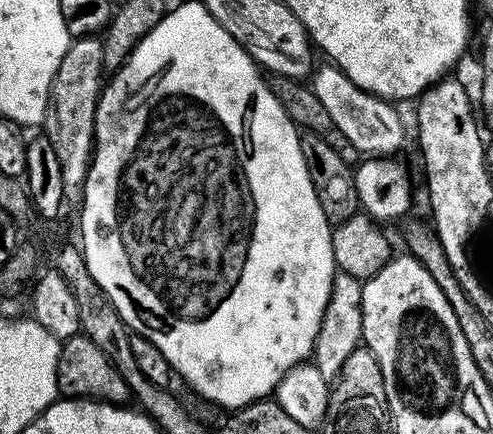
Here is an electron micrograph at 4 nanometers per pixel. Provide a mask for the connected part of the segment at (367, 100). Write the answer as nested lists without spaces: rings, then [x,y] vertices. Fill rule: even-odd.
[[[324,65],[314,74],[309,85],[352,146],[358,153],[369,156],[391,156],[398,153],[397,150],[405,140],[405,128],[400,116],[391,107],[394,105],[359,88],[336,66]]]

